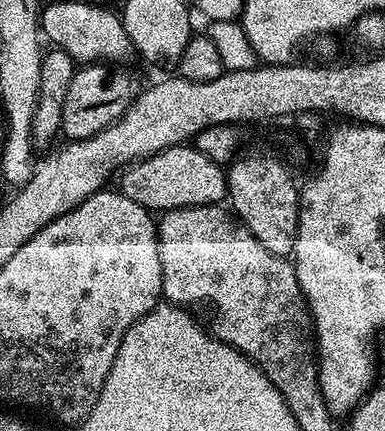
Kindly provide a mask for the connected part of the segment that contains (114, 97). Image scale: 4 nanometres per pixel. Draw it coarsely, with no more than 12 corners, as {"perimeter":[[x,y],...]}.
{"perimeter":[[121,68],[74,69],[62,135],[90,138],[117,122],[139,87]]}

